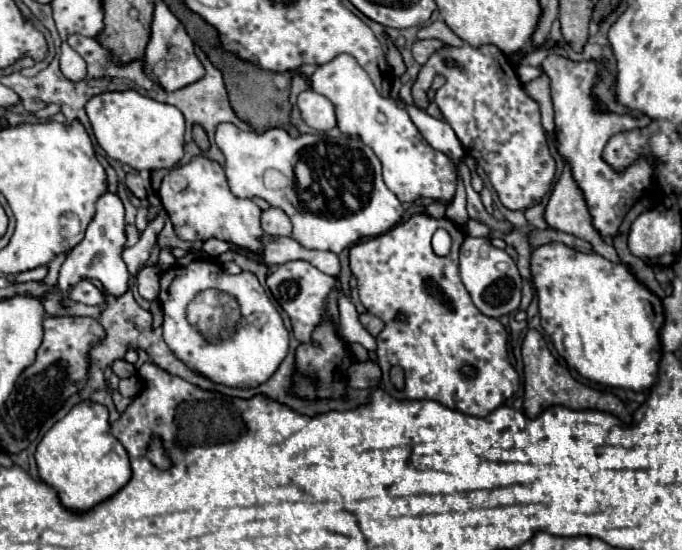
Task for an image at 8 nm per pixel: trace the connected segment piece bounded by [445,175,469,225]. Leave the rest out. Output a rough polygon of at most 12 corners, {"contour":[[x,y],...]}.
{"contour":[[460,175],[445,216],[458,225],[469,220],[465,187]]}

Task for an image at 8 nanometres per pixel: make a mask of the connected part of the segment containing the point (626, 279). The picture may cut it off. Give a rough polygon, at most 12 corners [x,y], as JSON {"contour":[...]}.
{"contour":[[532,251],[542,329],[608,387],[656,383],[664,307],[626,263]]}

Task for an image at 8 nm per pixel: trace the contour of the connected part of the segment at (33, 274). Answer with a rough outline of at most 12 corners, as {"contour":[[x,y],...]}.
{"contour":[[36,267],[16,277],[22,281],[40,281],[46,277],[48,267]]}

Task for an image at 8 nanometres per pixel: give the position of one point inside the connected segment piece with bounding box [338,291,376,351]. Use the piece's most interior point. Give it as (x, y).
(350, 328)

